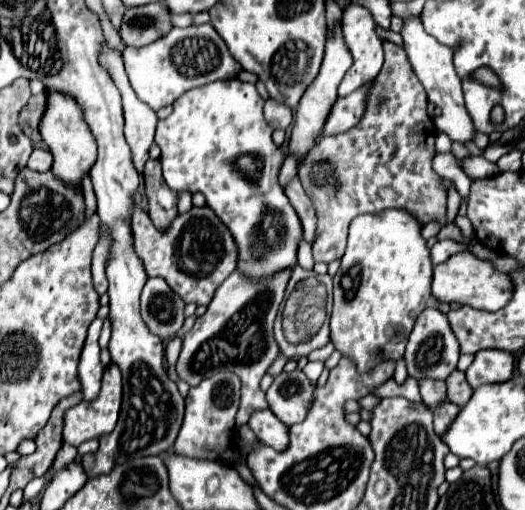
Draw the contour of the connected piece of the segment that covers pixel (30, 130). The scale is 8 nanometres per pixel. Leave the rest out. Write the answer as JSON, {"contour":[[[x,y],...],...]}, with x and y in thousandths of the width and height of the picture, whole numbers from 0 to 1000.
{"contour":[[[80,180],[80,184],[69,184],[69,188],[57,192],[57,200],[50,204],[50,212],[46,212],[42,224],[38,224],[38,243],[42,243],[46,263],[50,263],[61,278],[69,278],[69,282],[80,278],[72,243],[76,243],[76,235],[80,235],[84,220],[88,220],[88,204],[91,204],[91,188],[88,188],[84,180]]]}

